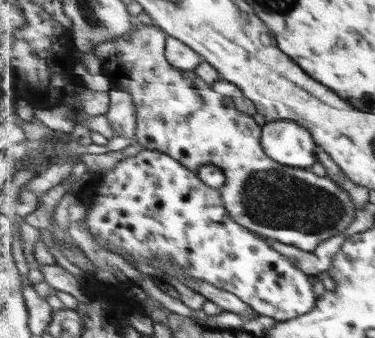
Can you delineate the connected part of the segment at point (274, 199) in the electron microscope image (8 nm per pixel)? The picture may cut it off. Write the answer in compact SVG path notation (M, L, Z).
M137 21L135 24L139 29L126 38L96 45L95 57L101 62L103 73L112 77L112 87L122 85L134 96L138 114L138 143L145 149L172 155L196 173L204 164L219 167L225 175L225 182L219 191L231 217L266 239L274 239L309 253L316 252L321 242L340 234L356 220L355 202L338 182L311 169L286 166L270 158L263 147L263 126L258 126L252 115L240 112L234 107L231 97L216 92L200 75L174 68L166 58L165 46L169 35L162 28L154 24L144 26Z

